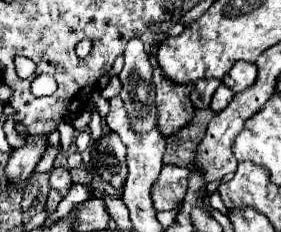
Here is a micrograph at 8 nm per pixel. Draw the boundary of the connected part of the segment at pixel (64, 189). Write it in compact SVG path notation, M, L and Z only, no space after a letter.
M54 167L54 169L52 169L52 187L58 189L62 195L66 195L66 193L70 191L70 185L72 185L72 179L70 179L68 169L64 169L64 167Z

